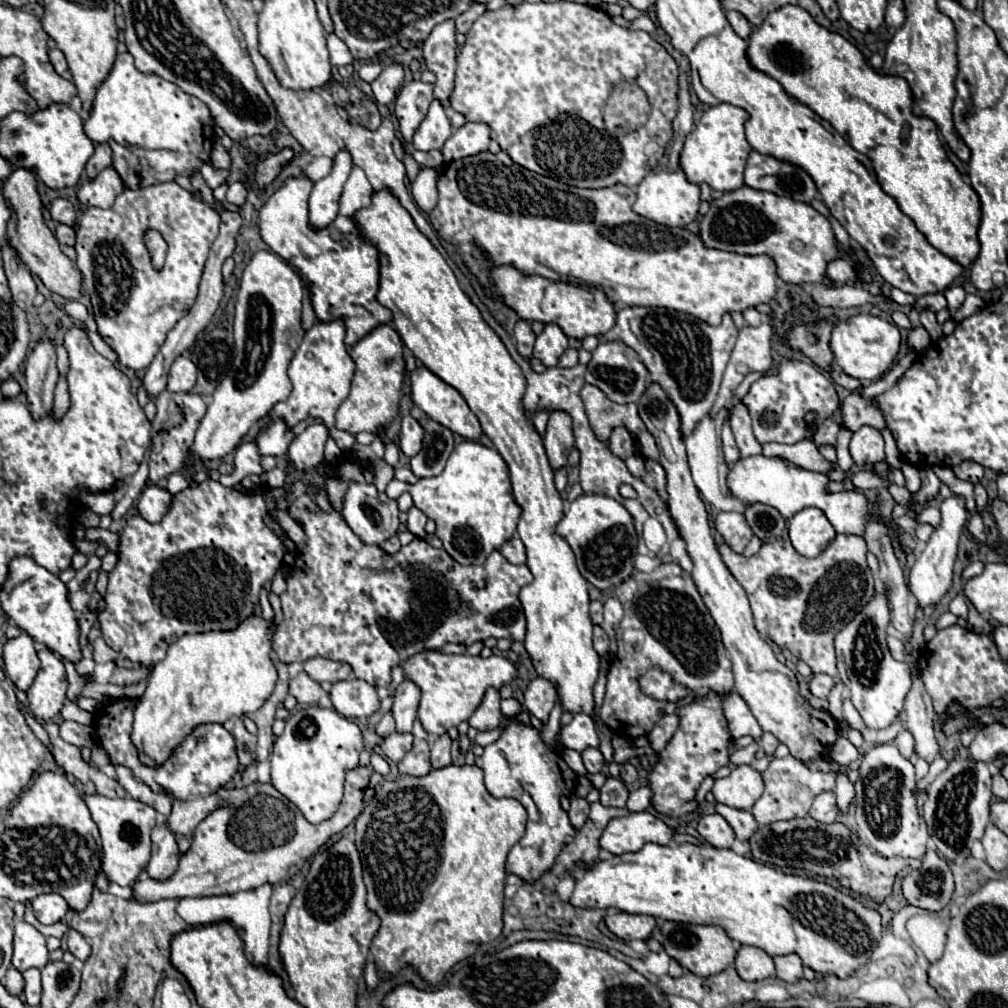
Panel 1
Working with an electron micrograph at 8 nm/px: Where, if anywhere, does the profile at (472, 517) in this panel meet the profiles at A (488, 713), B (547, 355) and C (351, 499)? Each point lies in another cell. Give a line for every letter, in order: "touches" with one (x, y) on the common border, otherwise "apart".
A: apart
B: apart
C: touches (388, 496)

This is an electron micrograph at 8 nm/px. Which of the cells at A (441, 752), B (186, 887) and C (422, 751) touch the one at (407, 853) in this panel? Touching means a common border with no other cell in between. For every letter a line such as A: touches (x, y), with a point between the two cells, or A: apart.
A: touches (442, 767)
B: touches (358, 814)
C: touches (416, 776)

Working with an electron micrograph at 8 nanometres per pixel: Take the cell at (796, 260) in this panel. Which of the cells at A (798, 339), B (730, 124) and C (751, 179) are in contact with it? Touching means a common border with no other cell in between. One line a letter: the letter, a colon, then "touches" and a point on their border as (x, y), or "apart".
A: apart
B: touches (734, 189)
C: touches (777, 195)

